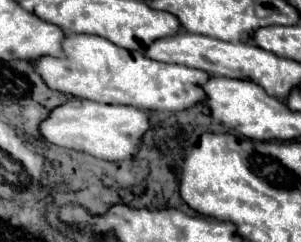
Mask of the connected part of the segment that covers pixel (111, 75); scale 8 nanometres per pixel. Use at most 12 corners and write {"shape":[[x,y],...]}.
{"shape":[[68,34],[34,70],[52,90],[178,112],[206,98],[202,70]]}

